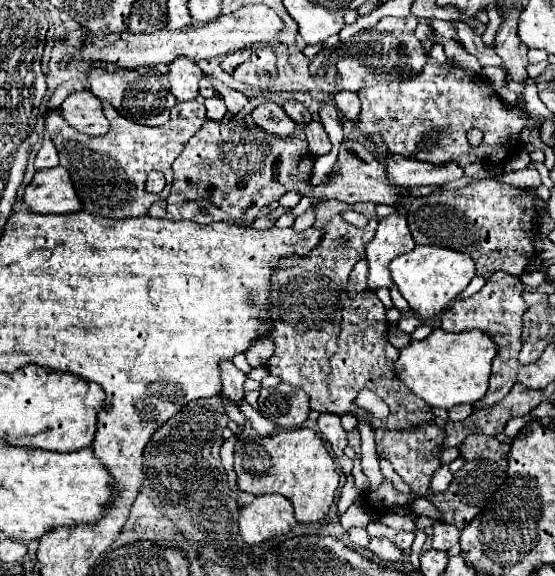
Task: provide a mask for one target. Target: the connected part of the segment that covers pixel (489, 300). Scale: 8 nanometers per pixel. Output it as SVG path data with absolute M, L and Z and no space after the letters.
M496 270L492 278L488 278L486 286L466 300L454 300L454 304L440 314L440 328L446 332L466 332L466 330L482 330L496 342L496 358L492 360L492 376L490 386L480 402L474 402L474 408L492 406L500 402L512 388L514 382L524 382L526 386L532 382L534 368L526 368L518 364L518 354L522 348L522 314L526 310L526 302L522 300L522 282L518 276L512 276L504 270Z

